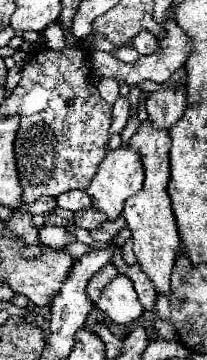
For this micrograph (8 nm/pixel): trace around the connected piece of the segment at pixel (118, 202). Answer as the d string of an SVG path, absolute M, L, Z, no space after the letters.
M120 146L118 150L110 150L104 160L98 166L98 172L94 176L94 180L88 186L88 196L92 198L92 206L98 208L100 212L104 212L108 216L108 220L116 220L120 216L120 212L124 210L124 202L126 198L134 196L144 180L144 172L142 172L142 162L140 162L140 154L136 154L136 150L128 148L128 146Z

